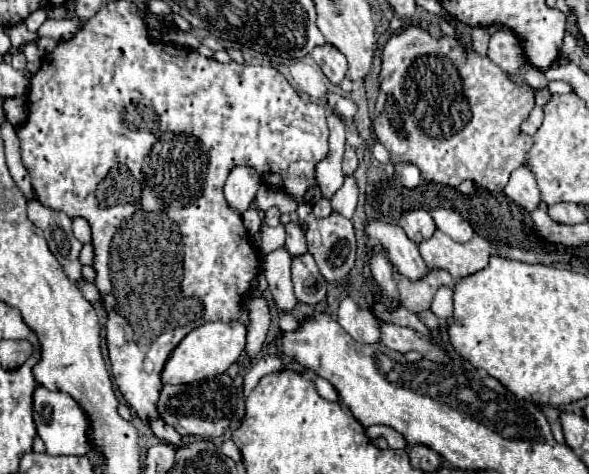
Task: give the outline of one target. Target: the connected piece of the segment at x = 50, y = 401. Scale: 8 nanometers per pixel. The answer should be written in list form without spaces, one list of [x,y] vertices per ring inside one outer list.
[[[38,384],[34,388],[34,402],[32,404],[34,404],[36,432],[44,440],[48,454],[54,454],[54,456],[60,456],[60,454],[84,456],[86,452],[92,450],[90,440],[88,440],[88,418],[72,396],[68,396],[64,392],[46,390],[44,386]]]

